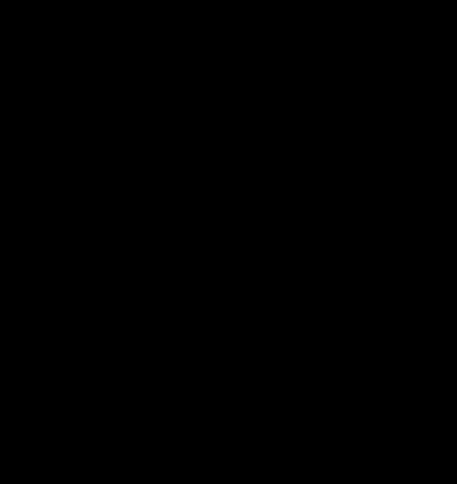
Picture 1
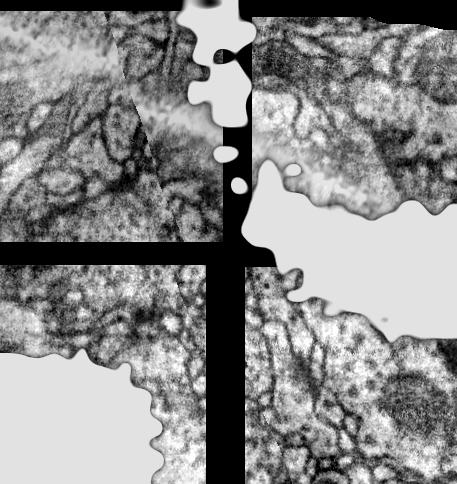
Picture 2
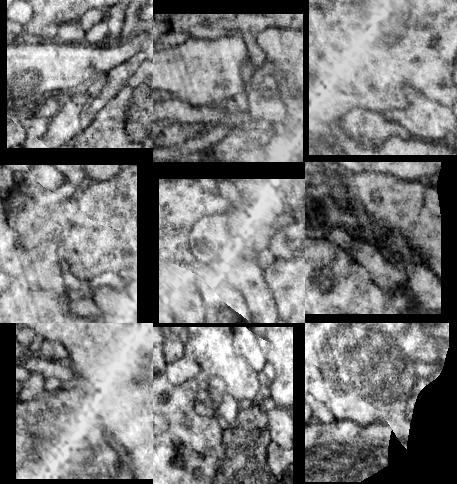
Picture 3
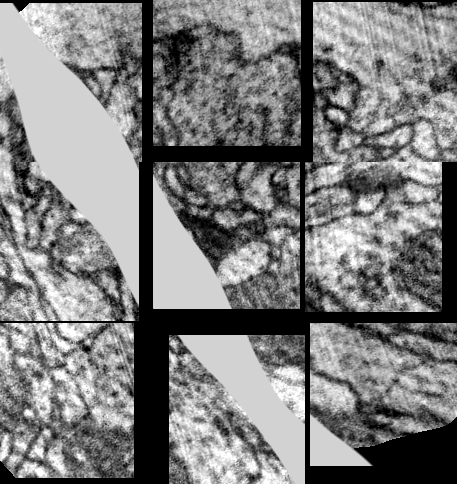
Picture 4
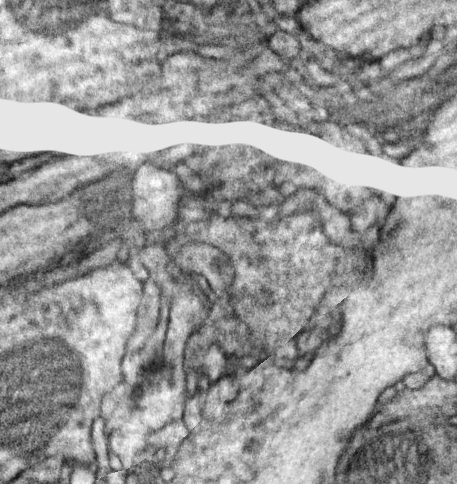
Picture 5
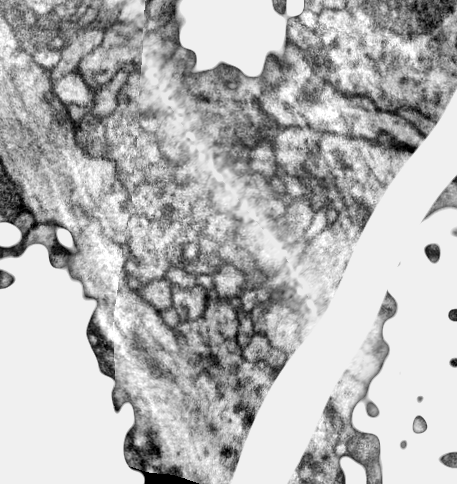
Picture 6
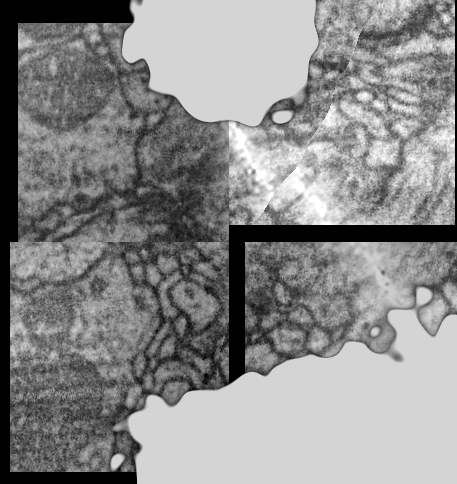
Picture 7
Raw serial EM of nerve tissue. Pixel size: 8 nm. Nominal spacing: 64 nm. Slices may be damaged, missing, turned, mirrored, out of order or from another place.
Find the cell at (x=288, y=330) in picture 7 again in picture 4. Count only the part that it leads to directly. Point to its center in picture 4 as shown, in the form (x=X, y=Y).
(x=341, y=94)

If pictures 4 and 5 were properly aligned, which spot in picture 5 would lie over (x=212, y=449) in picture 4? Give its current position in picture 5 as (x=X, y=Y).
(x=45, y=73)

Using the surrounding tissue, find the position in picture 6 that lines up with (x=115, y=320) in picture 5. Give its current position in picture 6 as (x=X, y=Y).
(x=332, y=277)

